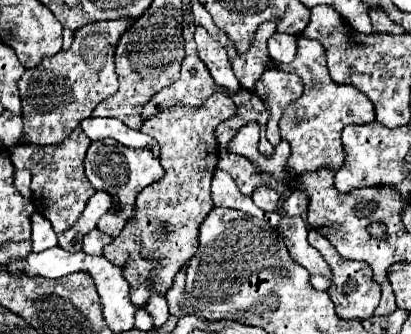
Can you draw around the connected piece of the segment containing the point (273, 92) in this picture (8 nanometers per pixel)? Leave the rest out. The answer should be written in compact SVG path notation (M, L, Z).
M268 68L262 78L254 84L254 92L264 102L264 106L270 112L268 124L266 124L266 138L272 144L280 142L280 116L286 110L286 106L296 100L302 94L302 80L296 74L282 72L278 68Z

